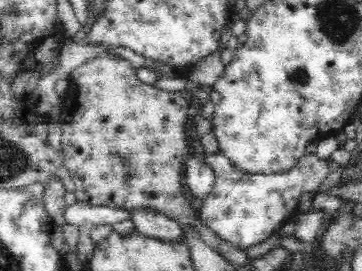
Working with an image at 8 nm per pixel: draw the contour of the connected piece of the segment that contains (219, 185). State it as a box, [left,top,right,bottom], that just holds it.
[198,153,336,251]

